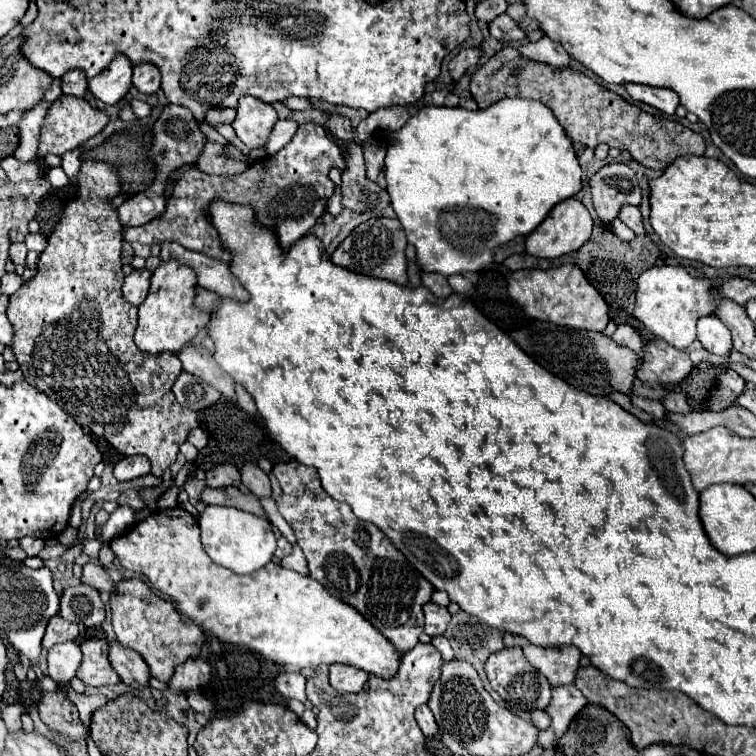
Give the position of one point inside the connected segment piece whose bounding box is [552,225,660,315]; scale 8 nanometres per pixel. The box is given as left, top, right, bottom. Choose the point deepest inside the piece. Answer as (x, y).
(612, 265)

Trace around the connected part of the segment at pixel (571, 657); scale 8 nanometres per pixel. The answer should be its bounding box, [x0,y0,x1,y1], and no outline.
[524,645,582,687]

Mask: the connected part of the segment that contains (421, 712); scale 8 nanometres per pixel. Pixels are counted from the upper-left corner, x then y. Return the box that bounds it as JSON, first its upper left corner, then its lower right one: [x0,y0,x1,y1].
[416,705,436,737]

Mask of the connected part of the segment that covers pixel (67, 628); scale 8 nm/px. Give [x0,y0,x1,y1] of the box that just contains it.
[42,615,80,649]

